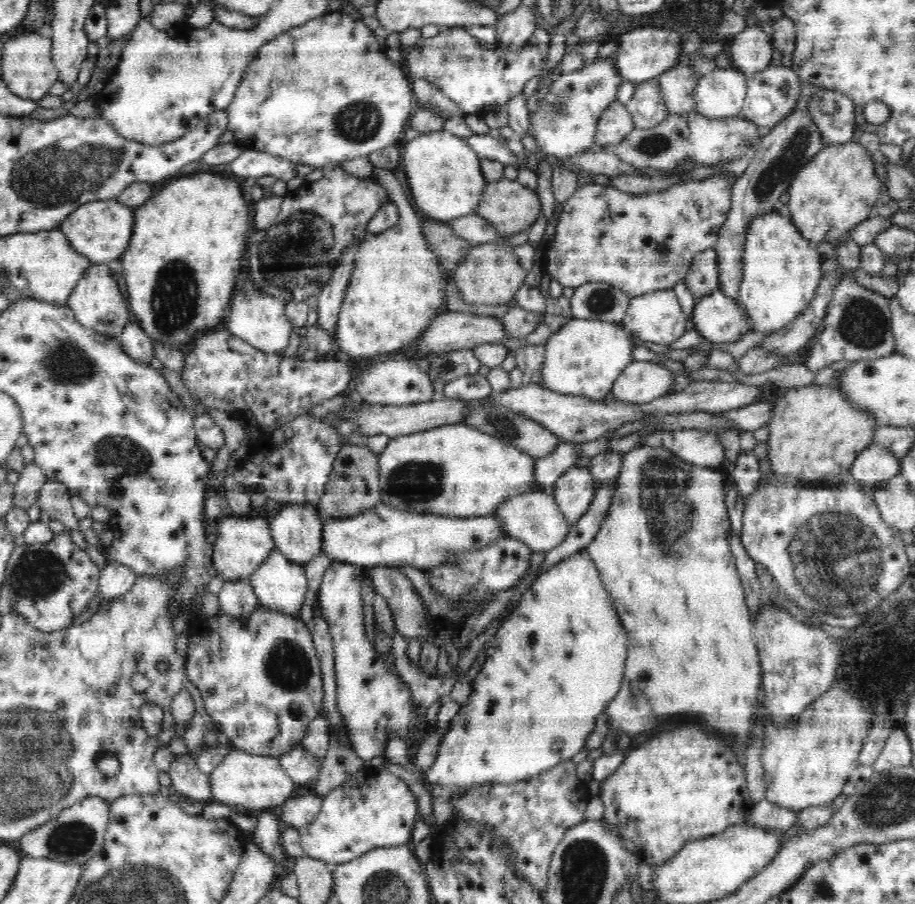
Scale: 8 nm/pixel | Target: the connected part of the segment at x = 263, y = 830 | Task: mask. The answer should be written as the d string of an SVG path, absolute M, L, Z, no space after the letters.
M262 810L258 816L258 824L251 833L257 846L269 854L280 869L283 869L288 860L281 846L280 822L277 810Z

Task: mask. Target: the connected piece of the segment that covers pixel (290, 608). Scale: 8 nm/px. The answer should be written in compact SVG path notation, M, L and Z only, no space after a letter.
M274 549L262 564L251 574L250 583L258 597L259 606L269 611L278 611L290 616L298 616L307 592L304 565L284 558L284 554Z

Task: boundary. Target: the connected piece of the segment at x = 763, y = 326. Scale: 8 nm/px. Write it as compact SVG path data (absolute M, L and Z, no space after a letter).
M774 210L771 213L752 218L752 222L746 230L744 254L742 254L743 278L738 296L746 310L752 331L773 333L783 329L784 325L790 324L804 310L807 310L816 296L818 284L820 284L824 273L820 269L820 264L820 255L816 251L816 246L802 237L802 233L792 223L791 217L781 215L777 210Z

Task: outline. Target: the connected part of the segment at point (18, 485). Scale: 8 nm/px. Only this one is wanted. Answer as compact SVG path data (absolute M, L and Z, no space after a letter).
M36 463L25 464L13 488L14 504L12 506L16 505L22 510L27 510L36 505L40 488L48 481L46 473Z

